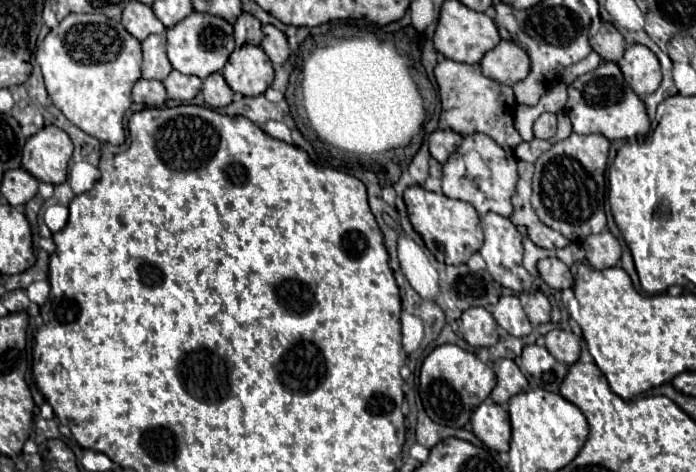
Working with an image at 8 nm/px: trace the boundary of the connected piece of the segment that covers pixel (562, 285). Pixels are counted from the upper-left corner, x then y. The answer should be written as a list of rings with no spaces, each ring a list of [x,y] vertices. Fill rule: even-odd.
[[[548,257],[548,259],[542,259],[538,261],[538,271],[540,271],[540,277],[556,291],[562,291],[562,289],[570,289],[574,279],[572,279],[572,273],[568,269],[568,265],[564,265],[560,259],[556,257]]]

